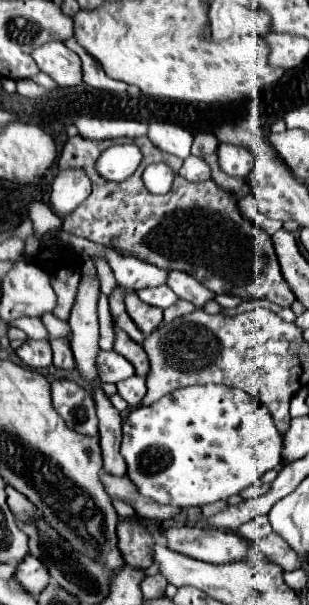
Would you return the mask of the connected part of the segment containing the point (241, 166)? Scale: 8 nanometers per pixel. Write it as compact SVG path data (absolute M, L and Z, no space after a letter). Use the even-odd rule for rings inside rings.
M220 143L218 163L226 175L244 177L244 179L248 177L248 173L254 167L252 153L246 147L238 147L238 145L230 145L230 143Z

